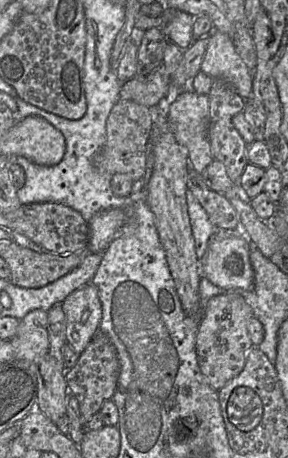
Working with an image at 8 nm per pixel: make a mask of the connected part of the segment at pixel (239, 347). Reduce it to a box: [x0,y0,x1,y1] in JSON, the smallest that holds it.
[195,291,254,391]

